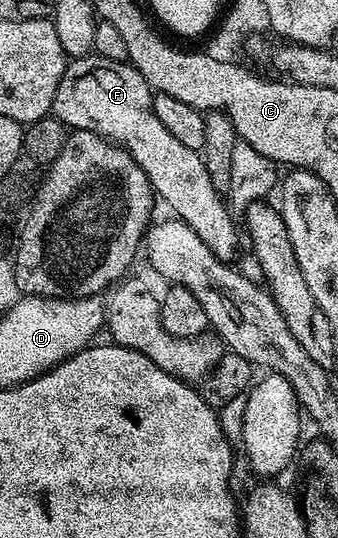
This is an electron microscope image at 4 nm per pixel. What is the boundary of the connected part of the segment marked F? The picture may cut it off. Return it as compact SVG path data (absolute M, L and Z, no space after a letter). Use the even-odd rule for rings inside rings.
M85 56L71 59L65 65L52 114L72 130L89 130L130 152L142 172L146 172L155 197L159 201L161 198L181 222L190 224L214 256L231 263L240 238L242 242L241 231L240 234L236 231L236 222L220 199L223 198L221 191L214 188L203 157L166 132L166 124L154 112L153 97L148 81L128 62Z

